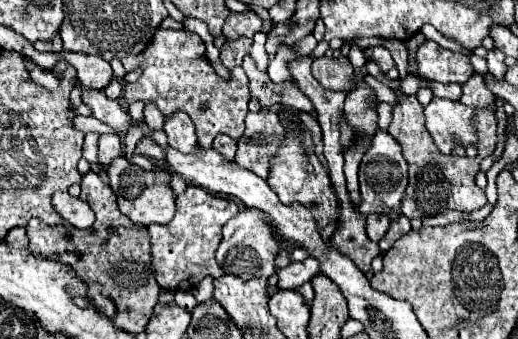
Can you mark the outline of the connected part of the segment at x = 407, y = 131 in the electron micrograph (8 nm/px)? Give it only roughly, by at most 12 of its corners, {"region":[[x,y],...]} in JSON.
{"region":[[396,94],[388,134],[410,168],[402,214],[474,212],[496,114],[474,108],[478,156],[438,152],[416,96]]}

